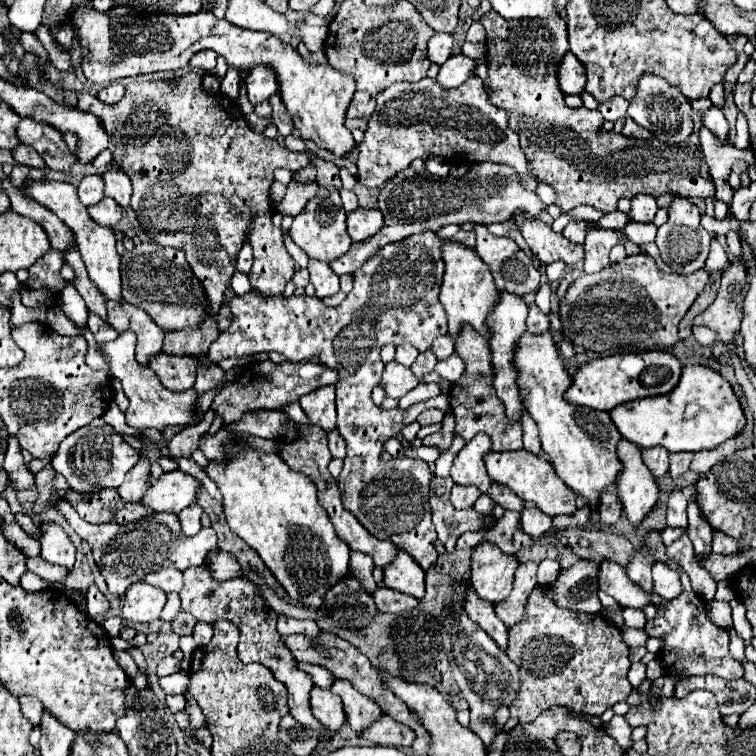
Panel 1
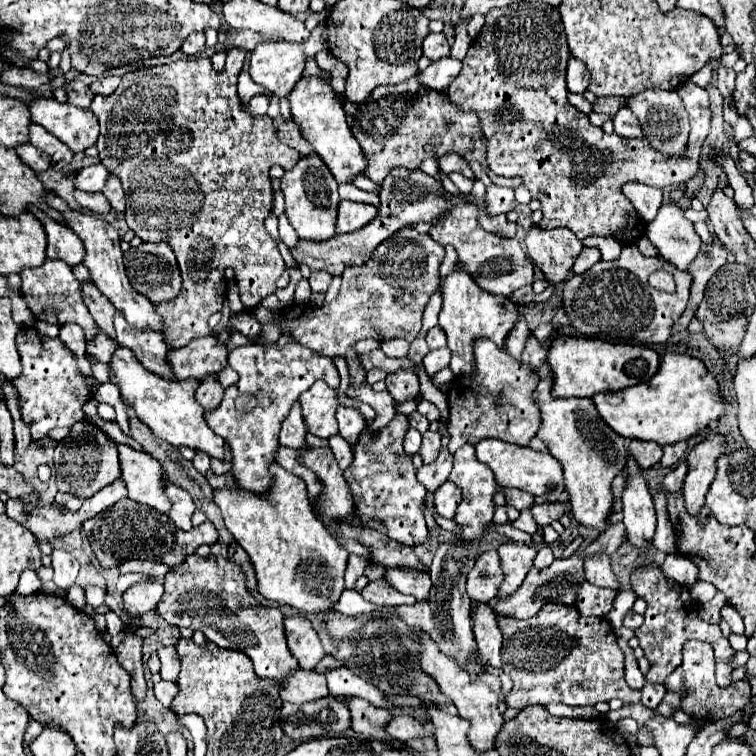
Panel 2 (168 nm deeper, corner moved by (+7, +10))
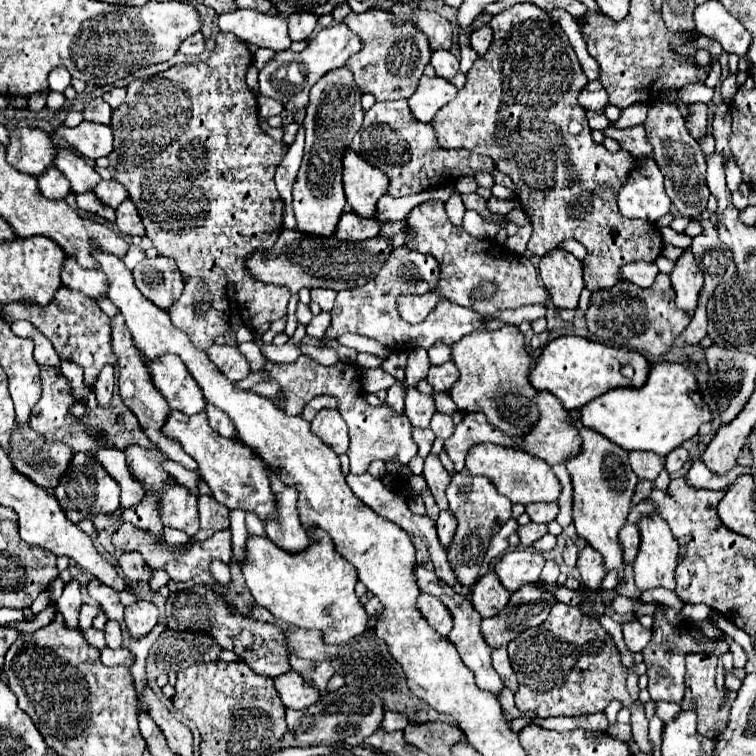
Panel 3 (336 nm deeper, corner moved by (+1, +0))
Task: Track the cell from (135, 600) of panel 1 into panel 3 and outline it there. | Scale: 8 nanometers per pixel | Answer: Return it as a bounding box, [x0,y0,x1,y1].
[125,601,159,637]

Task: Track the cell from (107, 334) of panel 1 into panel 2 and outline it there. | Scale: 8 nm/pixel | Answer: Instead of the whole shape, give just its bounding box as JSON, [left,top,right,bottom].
[87,331,117,363]

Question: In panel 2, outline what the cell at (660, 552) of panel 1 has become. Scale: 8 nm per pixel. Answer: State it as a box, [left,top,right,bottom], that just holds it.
[631,567,735,687]

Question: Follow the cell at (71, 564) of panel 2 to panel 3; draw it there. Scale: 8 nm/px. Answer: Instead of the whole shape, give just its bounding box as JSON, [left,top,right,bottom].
[55,579,83,629]

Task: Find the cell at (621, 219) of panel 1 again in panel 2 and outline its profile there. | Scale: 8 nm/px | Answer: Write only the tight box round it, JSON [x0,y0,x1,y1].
[525,225,581,285]

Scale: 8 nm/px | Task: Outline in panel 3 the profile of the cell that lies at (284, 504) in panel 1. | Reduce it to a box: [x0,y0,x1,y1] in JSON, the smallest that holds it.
[243,527,367,643]

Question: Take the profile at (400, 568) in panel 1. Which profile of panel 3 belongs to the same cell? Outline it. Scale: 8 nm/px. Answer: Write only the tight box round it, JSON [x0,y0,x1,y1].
[417,593,453,637]

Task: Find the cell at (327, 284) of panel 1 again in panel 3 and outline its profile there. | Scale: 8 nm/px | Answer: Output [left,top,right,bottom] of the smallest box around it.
[311,289,335,311]

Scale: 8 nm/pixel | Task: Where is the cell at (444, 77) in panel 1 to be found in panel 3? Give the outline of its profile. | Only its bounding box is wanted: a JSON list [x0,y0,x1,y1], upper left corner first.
[409,77,457,123]

